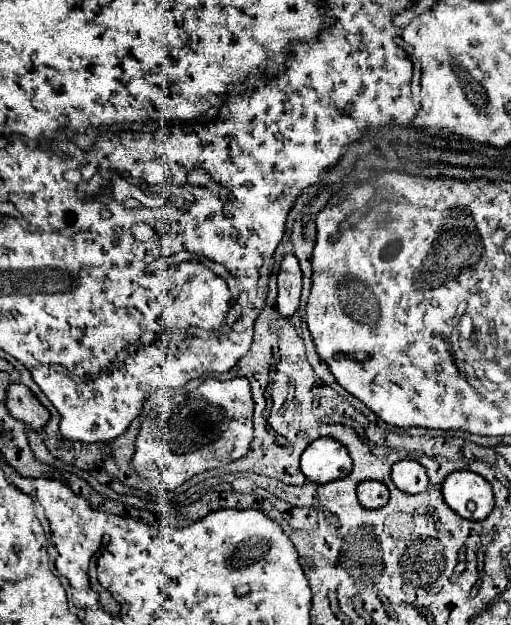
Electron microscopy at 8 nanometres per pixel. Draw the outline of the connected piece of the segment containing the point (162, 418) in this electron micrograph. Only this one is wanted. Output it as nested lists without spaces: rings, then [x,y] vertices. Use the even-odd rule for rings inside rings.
[[[207,378],[193,392],[175,390],[169,408],[163,408],[161,402],[141,420],[133,468],[151,484],[157,486],[159,482],[167,490],[173,490],[199,472],[241,458],[253,440],[251,414],[253,398],[247,378],[235,378],[229,382]]]

